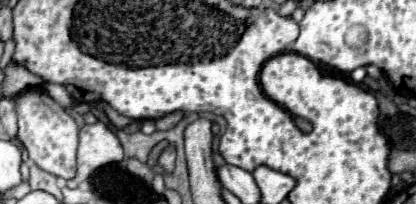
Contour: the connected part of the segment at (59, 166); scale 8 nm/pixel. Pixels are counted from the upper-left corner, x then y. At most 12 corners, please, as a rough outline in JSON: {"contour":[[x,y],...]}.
{"contour":[[44,89],[16,99],[18,137],[44,171],[72,179],[78,125]]}

